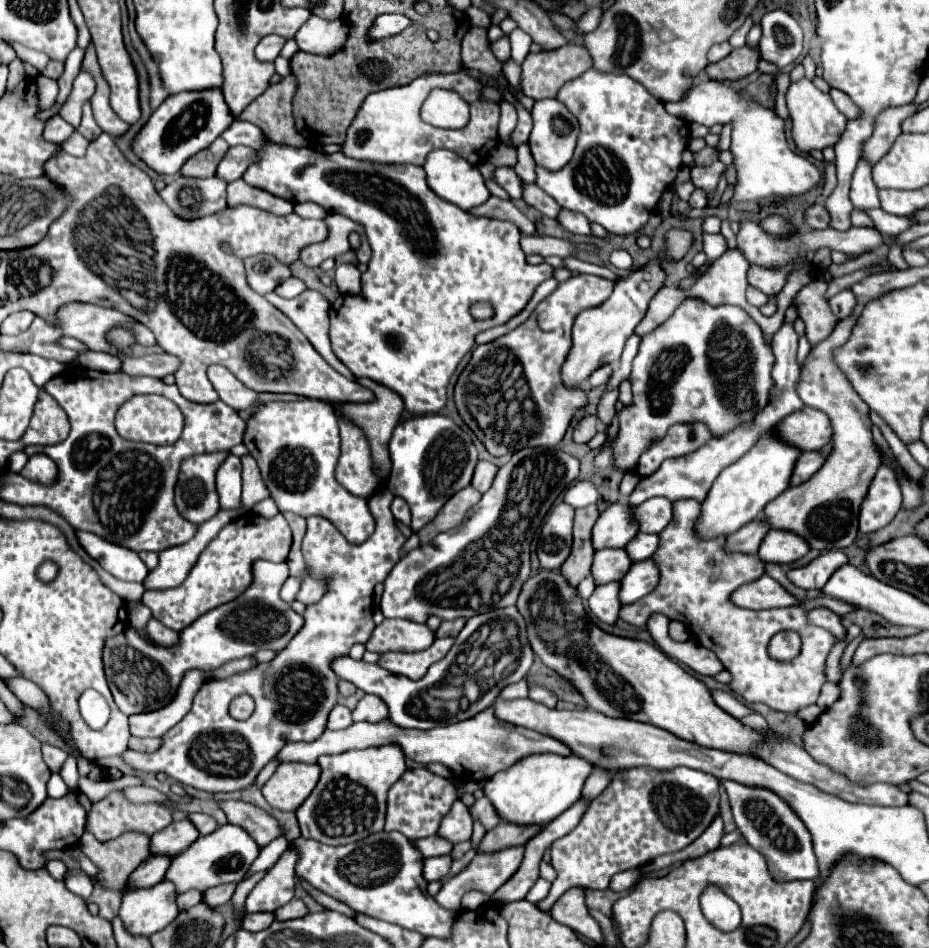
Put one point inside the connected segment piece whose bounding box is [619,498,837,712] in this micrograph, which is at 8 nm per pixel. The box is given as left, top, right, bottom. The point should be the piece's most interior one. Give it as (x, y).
(697, 578)

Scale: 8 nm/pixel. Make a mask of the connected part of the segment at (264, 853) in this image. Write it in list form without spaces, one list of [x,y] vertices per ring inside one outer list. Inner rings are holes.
[[[277,836],[271,844],[267,844],[267,846],[261,850],[261,854],[259,854],[257,860],[251,864],[251,868],[249,868],[249,872],[245,874],[245,878],[253,876],[253,874],[259,872],[259,870],[269,870],[287,848],[289,848],[287,838],[285,838],[285,836]]]

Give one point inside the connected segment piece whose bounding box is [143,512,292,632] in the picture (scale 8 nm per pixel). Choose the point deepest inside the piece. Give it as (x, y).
(223, 571)

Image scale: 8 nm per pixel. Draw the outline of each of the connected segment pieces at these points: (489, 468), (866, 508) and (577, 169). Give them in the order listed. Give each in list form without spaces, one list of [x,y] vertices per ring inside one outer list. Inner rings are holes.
[[[479,460],[479,462],[477,462],[477,468],[475,468],[475,474],[473,474],[471,484],[473,484],[477,490],[481,490],[481,492],[489,490],[489,486],[493,484],[493,478],[495,478],[497,470],[499,470],[499,466],[495,466],[493,462]]]
[[[881,464],[861,504],[859,532],[869,534],[887,526],[899,512],[901,502],[903,502],[903,496],[901,496],[895,472],[885,464]]]
[[[593,68],[585,72],[585,80],[575,78],[567,82],[559,90],[557,98],[565,102],[565,106],[577,116],[581,124],[581,136],[577,140],[573,158],[561,170],[547,170],[539,164],[535,166],[535,184],[555,198],[561,208],[583,212],[587,220],[601,224],[607,232],[633,234],[641,230],[651,210],[657,208],[661,192],[673,184],[681,168],[683,150],[687,148],[689,140],[687,122],[667,114],[663,102],[649,94],[647,88],[637,80],[625,74],[601,74]]]

